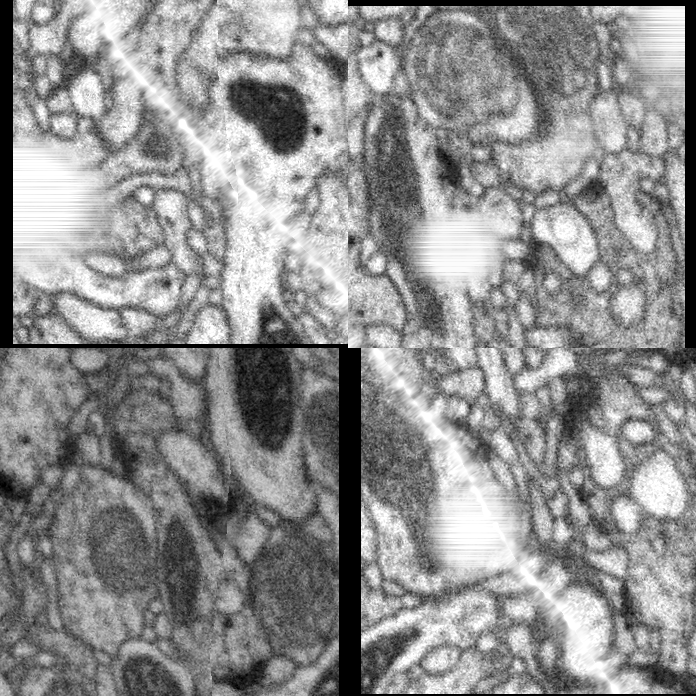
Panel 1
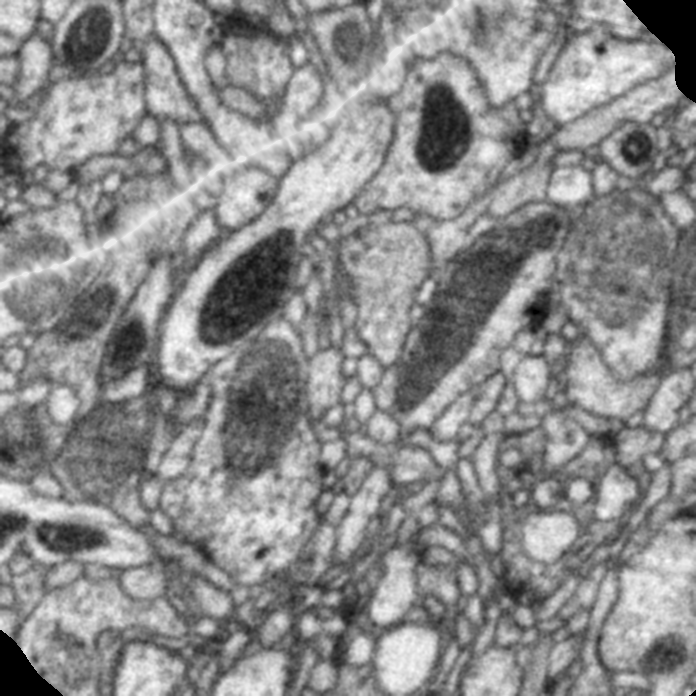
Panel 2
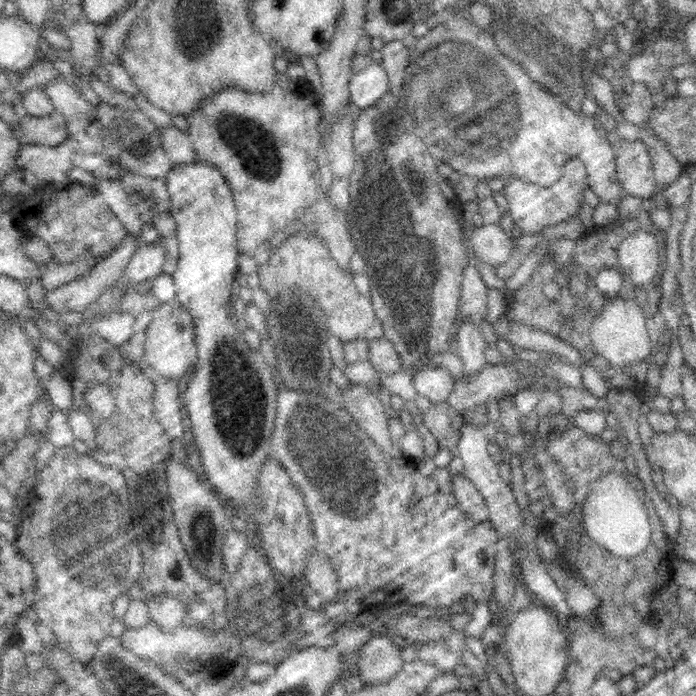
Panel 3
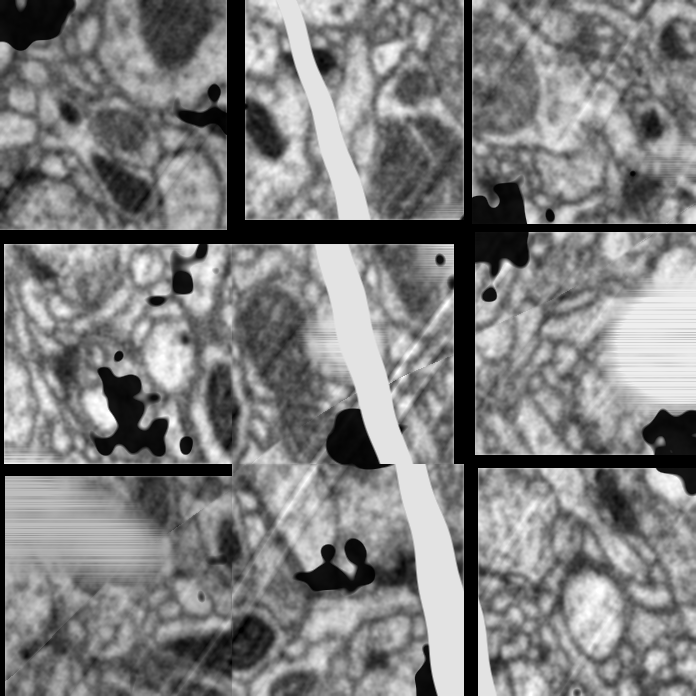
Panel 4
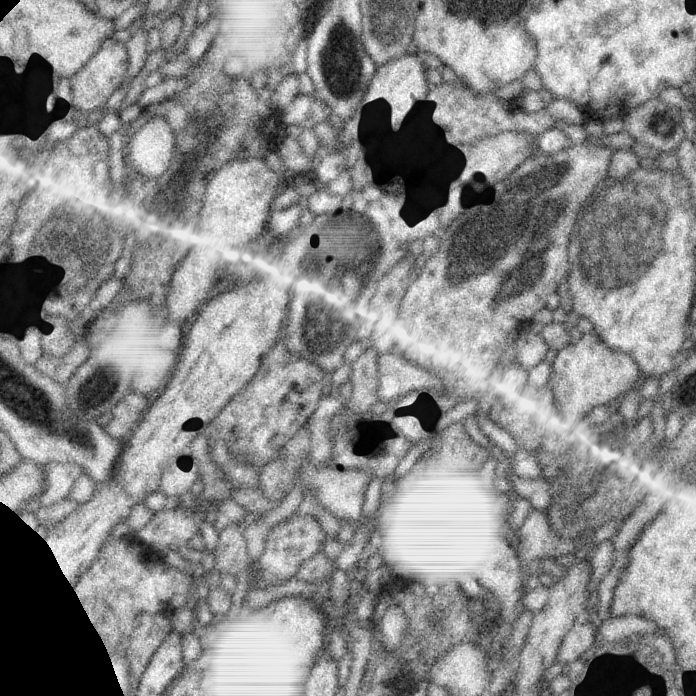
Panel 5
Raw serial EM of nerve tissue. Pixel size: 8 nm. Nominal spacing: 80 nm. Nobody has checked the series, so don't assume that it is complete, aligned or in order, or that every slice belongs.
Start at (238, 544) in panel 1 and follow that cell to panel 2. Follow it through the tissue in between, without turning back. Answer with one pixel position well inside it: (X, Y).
(135, 383)

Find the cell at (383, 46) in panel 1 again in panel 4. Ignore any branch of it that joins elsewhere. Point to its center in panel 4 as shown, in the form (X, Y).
(385, 56)

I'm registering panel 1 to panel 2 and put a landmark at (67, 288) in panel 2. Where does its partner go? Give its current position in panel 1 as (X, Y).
(146, 544)

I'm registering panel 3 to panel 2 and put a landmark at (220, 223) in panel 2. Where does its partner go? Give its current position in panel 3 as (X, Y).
(168, 370)

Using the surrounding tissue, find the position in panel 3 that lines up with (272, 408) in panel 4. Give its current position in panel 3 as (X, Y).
(296, 405)

